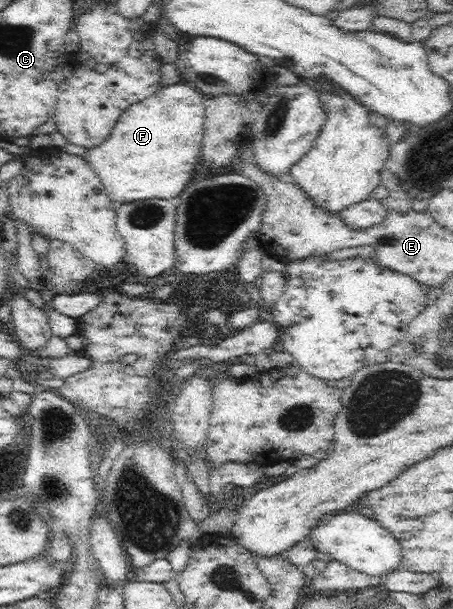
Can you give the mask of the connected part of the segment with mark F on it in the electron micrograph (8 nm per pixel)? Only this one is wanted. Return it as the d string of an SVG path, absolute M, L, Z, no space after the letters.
M180 82L164 86L146 99L133 103L122 112L112 133L100 145L87 148L86 161L100 175L108 197L116 203L130 203L138 199L177 198L180 191L192 181L192 173L201 157L205 122L205 95L189 83Z

